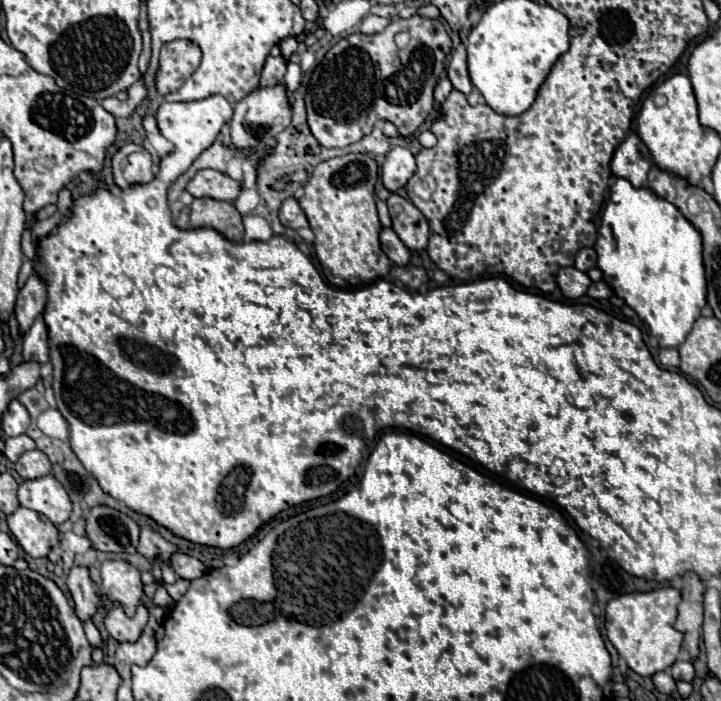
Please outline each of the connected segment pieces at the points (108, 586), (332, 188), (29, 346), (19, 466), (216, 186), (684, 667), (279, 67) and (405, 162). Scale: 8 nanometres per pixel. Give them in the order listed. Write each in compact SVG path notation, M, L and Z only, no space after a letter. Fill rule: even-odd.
M106 560L100 568L102 584L100 594L108 596L110 602L120 602L128 616L134 614L142 598L140 570L126 560Z
M344 154L338 158L330 158L326 162L320 162L314 168L308 182L304 184L304 196L298 200L298 204L304 210L308 224L314 232L314 250L320 260L320 268L332 286L340 286L340 288L344 288L344 284L358 286L358 284L372 282L376 278L384 278L390 272L392 264L388 256L380 250L380 240L378 240L382 224L376 212L376 194L374 194L376 180L378 180L378 164L374 162L372 156Z
M40 314L32 328L24 334L24 360L36 360L40 364L46 364L50 360L48 350L48 330L44 324L44 316Z
M28 450L20 456L20 460L14 464L14 468L24 480L34 480L34 478L50 474L52 464L50 464L48 456L44 456L44 452Z
M206 168L196 172L196 176L186 184L186 190L194 198L214 198L214 200L234 202L242 190L242 184L218 170Z
M678 660L674 662L674 666L670 668L670 676L674 680L684 680L684 682L692 682L694 678L694 666L690 660Z
M268 56L264 68L262 68L262 76L260 76L260 88L266 88L266 86L272 86L272 84L280 84L284 80L284 74L286 74L286 62L282 56L274 58L274 56Z
M392 146L390 152L384 158L384 164L380 166L382 184L390 192L396 192L398 188L404 188L408 178L414 172L416 172L414 154L404 146Z

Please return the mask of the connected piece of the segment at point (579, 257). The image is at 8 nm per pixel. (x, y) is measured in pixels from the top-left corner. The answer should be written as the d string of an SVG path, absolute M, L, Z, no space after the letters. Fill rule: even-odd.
M582 248L576 254L576 268L586 272L586 270L590 270L594 266L596 266L596 250L594 248Z

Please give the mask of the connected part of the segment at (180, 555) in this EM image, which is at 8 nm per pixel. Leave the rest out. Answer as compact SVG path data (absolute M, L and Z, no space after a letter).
M174 552L172 558L172 568L174 572L180 576L180 578L186 578L186 580L194 580L194 578L200 578L204 574L204 564L194 558L194 556L188 556L184 552Z

